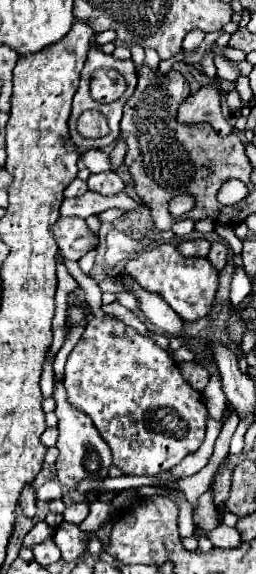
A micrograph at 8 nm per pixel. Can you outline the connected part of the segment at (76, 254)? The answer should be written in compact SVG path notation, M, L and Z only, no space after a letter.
M60 218L54 224L54 236L60 248L60 254L68 260L80 260L86 252L98 246L98 234L94 234L82 218Z

